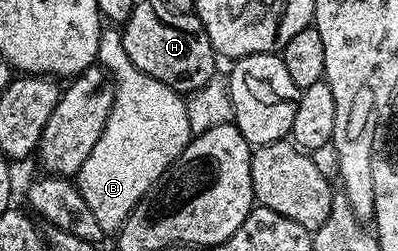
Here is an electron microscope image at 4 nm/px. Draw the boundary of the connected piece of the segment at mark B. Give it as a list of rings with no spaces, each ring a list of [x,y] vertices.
[[[118,28],[113,33],[104,33],[100,29],[97,61],[114,80],[115,98],[113,107],[109,111],[109,119],[105,123],[105,131],[101,131],[101,139],[97,139],[93,151],[89,151],[89,159],[85,159],[85,163],[79,168],[77,184],[85,203],[89,203],[89,211],[93,211],[104,234],[111,235],[123,226],[133,207],[137,207],[140,199],[175,164],[181,151],[185,151],[185,147],[191,142],[193,134],[189,127],[186,100],[176,89],[171,89],[165,83],[153,79],[153,75],[145,75],[145,71],[136,67],[133,59],[125,55],[123,34]]]

